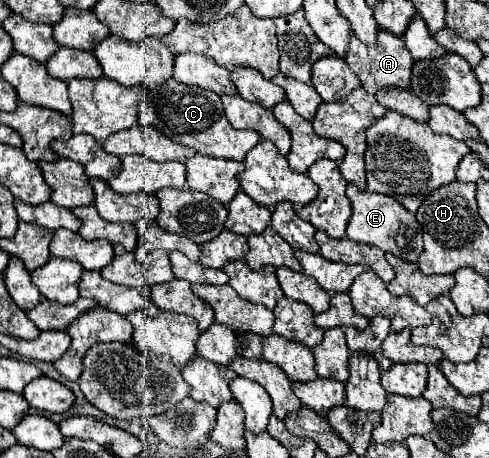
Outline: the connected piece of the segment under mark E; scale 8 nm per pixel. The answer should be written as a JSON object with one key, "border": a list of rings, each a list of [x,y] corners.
{"border":[[[348,183],[346,195],[352,203],[352,217],[346,227],[346,235],[352,241],[362,241],[368,245],[376,245],[386,253],[392,253],[404,261],[418,261],[422,253],[422,235],[420,235],[420,223],[416,221],[414,215],[410,215],[396,199],[388,195],[378,195],[378,193],[368,193],[360,191],[354,183]]]}

